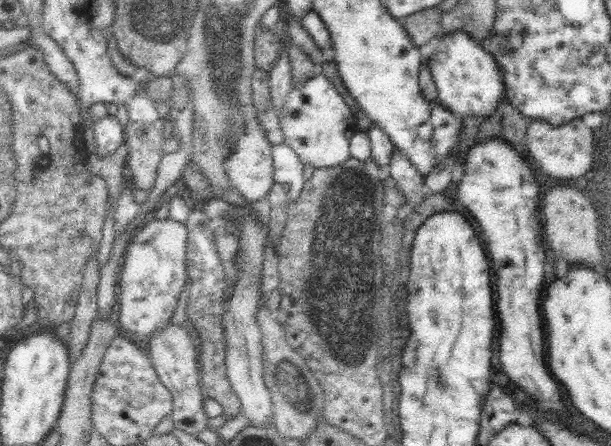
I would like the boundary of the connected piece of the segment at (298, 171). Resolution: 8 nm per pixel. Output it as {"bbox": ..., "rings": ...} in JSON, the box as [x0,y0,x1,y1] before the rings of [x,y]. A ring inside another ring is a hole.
{"bbox":[272,141,304,202],"rings":[[[284,141],[272,146],[272,166],[274,169],[274,183],[289,184],[290,190],[287,196],[290,202],[299,198],[304,186],[304,163],[299,159],[296,151],[293,151]]]}

